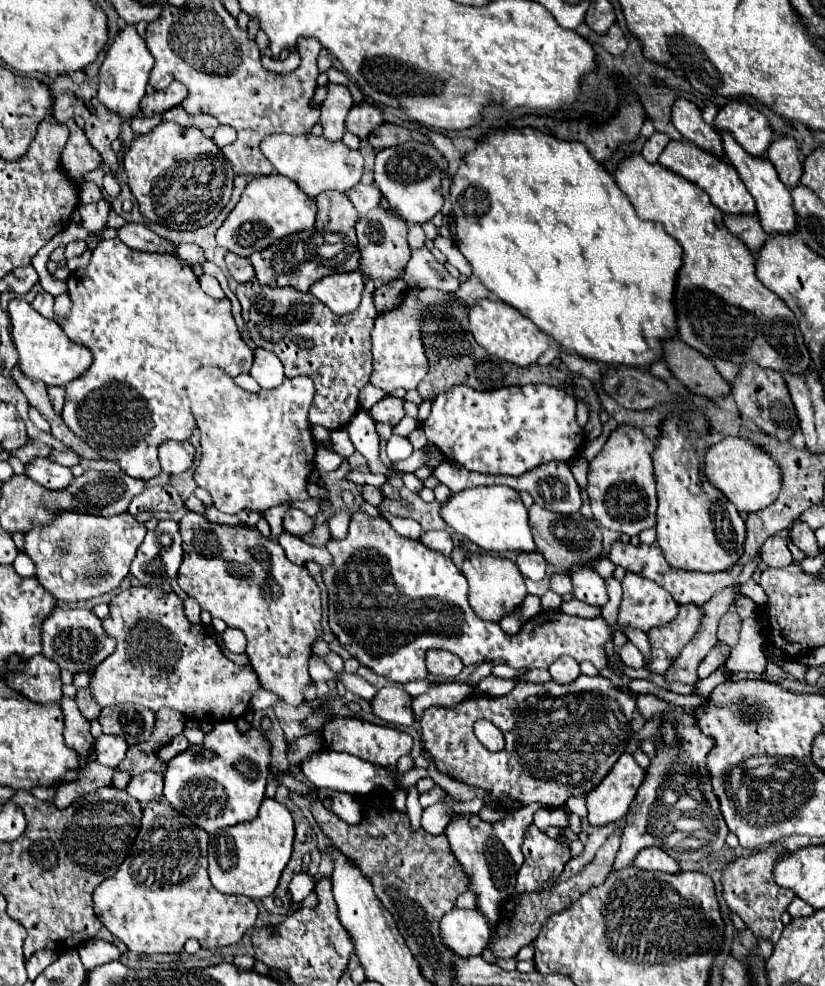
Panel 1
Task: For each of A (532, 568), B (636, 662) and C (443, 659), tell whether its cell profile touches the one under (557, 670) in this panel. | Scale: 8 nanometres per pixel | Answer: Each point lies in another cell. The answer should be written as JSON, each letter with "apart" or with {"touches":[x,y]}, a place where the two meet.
{"A":"apart","B":"apart","C":"apart"}

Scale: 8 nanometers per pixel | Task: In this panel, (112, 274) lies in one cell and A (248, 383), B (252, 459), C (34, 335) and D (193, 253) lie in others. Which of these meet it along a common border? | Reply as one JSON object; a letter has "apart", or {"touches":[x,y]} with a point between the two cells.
{"A":{"touches":[241,374]},"B":{"touches":[187,387]},"C":{"touches":[78,344]},"D":{"touches":[183,260]}}

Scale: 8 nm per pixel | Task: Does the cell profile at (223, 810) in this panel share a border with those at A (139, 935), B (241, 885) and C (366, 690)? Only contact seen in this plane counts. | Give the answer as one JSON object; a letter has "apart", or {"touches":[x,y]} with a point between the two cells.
{"A":{"touches":[186,816]},"B":{"touches":[243,820]},"C":"apart"}

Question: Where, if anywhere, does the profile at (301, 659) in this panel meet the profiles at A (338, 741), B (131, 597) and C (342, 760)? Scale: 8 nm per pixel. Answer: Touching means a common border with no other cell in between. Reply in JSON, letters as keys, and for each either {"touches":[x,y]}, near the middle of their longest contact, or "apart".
{"A":"apart","B":{"touches":[255,673]},"C":"apart"}

